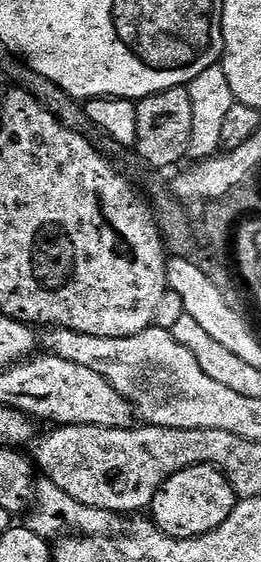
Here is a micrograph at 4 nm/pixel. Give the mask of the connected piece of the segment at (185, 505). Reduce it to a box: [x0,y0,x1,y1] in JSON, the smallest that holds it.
[151,465,238,541]

